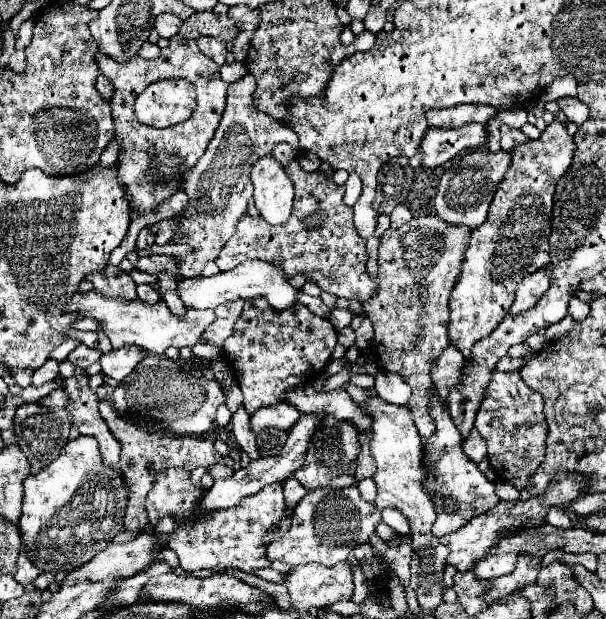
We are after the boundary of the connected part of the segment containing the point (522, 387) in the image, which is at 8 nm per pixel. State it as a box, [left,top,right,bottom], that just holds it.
[476,372,548,490]

